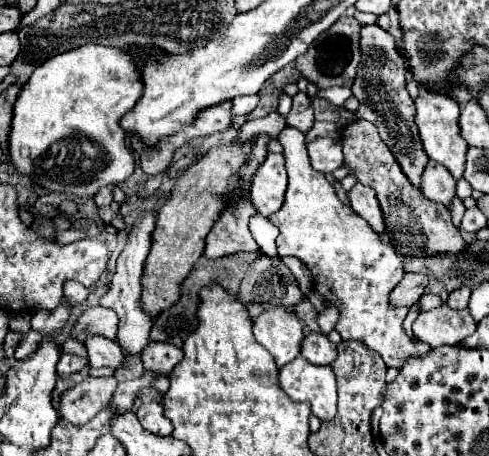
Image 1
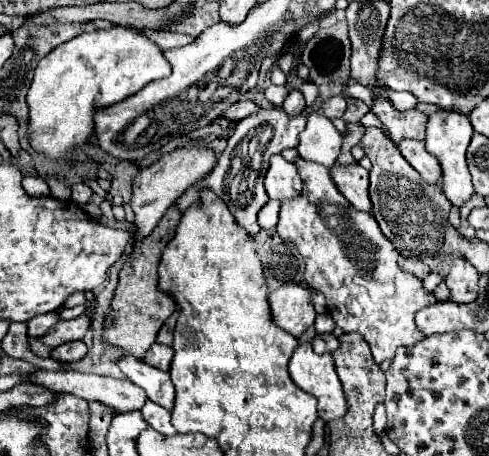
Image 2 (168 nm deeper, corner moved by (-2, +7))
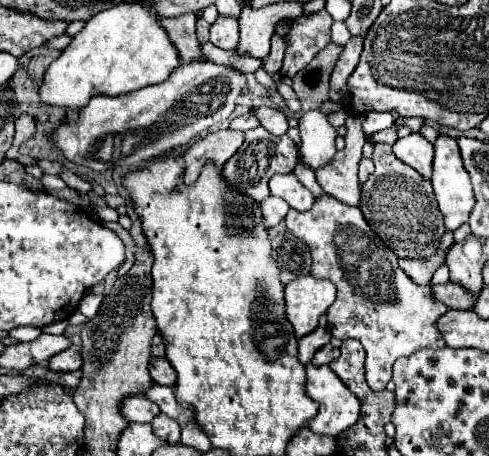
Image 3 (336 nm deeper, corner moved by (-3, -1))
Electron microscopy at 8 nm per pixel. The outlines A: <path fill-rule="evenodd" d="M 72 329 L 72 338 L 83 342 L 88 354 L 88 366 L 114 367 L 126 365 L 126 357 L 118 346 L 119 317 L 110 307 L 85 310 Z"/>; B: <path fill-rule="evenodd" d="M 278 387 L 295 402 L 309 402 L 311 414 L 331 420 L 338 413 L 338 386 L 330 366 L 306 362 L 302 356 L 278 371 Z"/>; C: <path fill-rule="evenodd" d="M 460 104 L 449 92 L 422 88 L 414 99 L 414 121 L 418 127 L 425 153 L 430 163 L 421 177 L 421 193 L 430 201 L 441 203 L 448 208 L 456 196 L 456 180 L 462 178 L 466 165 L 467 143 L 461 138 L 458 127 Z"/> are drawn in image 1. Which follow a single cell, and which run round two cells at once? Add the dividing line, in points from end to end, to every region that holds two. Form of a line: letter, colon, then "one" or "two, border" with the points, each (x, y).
A: two, border (115, 339), (108, 338), (104, 334), (89, 333), (84, 337), (83, 342)
B: one
C: two, border (430, 160), (443, 165), (455, 180)

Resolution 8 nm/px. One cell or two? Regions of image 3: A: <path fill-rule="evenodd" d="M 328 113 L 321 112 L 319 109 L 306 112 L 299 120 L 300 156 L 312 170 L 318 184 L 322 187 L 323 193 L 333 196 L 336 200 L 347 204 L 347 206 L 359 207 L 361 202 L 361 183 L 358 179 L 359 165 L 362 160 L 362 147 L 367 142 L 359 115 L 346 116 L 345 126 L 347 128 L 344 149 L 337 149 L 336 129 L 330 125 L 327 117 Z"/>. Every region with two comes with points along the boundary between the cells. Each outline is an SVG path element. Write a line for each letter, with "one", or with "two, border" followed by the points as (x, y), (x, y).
A: two, border (338, 150), (326, 165), (318, 167), (315, 171)

